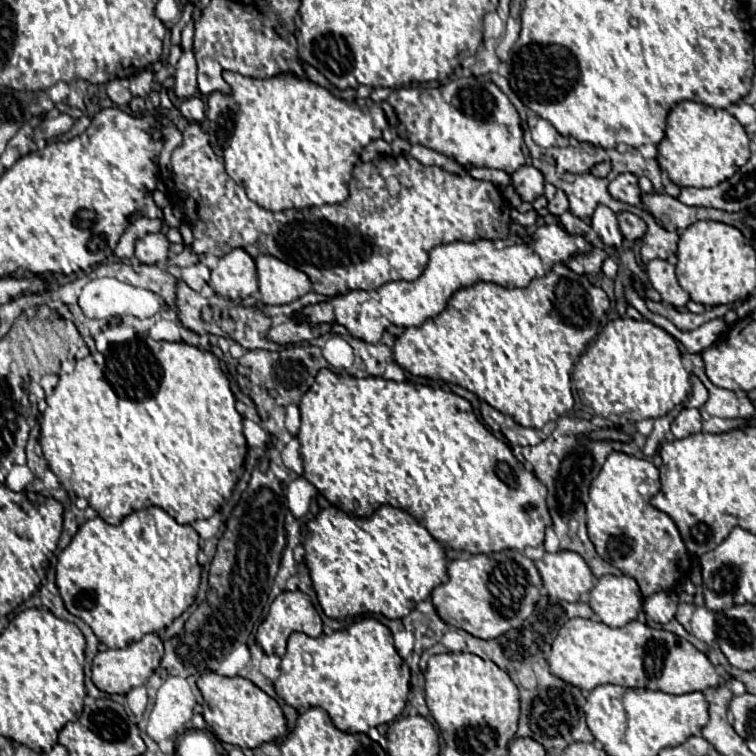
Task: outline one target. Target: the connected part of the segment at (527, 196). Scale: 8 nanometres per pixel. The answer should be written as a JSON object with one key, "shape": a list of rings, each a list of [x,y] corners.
{"shape":[[[524,164],[512,174],[512,184],[524,202],[534,202],[544,194],[544,176],[532,164]]]}

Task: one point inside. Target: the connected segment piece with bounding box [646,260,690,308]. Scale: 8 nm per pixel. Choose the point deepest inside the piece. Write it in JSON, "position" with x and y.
{"position":[660,273]}

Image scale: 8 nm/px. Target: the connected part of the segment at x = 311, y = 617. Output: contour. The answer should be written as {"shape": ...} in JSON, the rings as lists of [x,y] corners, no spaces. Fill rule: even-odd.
{"shape":[[[286,590],[274,598],[268,616],[256,630],[256,640],[266,654],[282,657],[286,652],[286,640],[292,632],[304,632],[312,638],[322,634],[318,612],[310,598],[300,590]]]}

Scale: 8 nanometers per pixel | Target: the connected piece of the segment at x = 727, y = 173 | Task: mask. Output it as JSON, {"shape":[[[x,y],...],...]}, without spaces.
{"shape":[[[684,100],[670,110],[666,134],[656,148],[658,166],[668,172],[670,180],[678,186],[694,188],[708,188],[724,182],[750,158],[746,130],[732,114],[692,100]]]}

